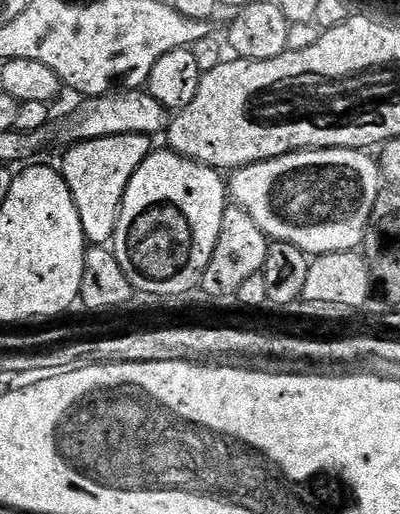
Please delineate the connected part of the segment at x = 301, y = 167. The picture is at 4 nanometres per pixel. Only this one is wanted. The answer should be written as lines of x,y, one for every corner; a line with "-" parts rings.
302,149
299,153
286,153
277,159
234,170
229,177
229,197
271,241
289,243
312,258
355,251
363,244
371,212
381,192
380,168
371,155
361,149

